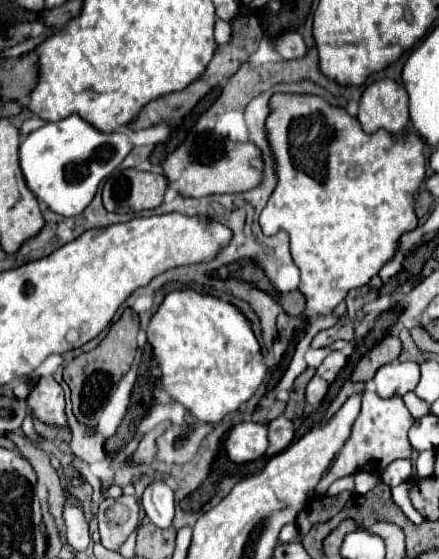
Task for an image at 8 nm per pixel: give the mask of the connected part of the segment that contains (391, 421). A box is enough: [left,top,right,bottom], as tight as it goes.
[316,380,414,496]

